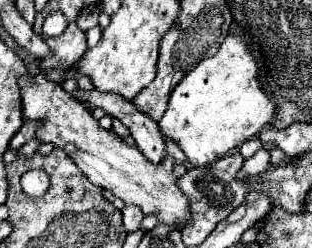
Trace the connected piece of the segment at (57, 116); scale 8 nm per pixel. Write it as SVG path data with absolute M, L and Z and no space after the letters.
M25 73L17 79L17 83L21 87L21 105L25 121L41 123L35 133L41 143L51 143L63 149L91 183L109 189L127 205L139 207L143 215L155 215L159 223L165 225L189 225L191 209L187 197L177 187L177 177L173 175L177 161L173 157L167 157L161 167L149 163L145 155L137 151L137 147L123 143L115 131L101 129L81 101L63 91L59 83L49 81L43 73Z

